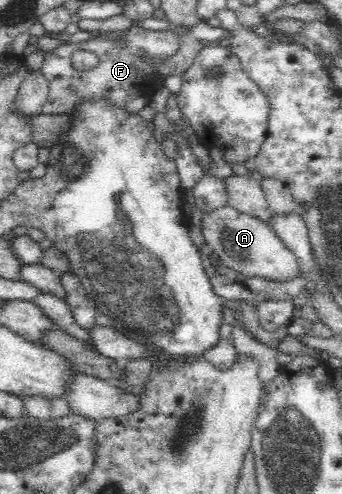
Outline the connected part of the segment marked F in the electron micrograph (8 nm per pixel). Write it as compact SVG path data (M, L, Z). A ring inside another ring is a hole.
M136 25L122 31L123 41L115 42L112 38L98 35L80 43L67 42L52 51L45 52L44 63L40 71L48 79L48 101L42 106L44 114L68 114L74 105L78 105L80 97L94 97L104 94L114 105L125 107L127 100L140 91L151 96L159 87L160 79L154 72L152 64L145 58L161 57L166 59L178 51L178 36L170 30L151 31ZM76 50L92 51L98 57L97 64L84 71L72 66L72 53Z

